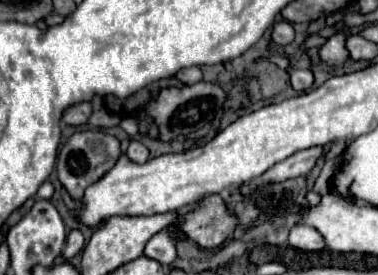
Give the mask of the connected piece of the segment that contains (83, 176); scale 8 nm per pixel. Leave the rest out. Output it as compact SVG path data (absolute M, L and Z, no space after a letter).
M79 131L75 133L67 145L61 147L59 157L57 157L57 177L61 181L61 185L69 191L71 199L81 203L83 201L83 191L99 181L121 157L121 143L117 137L103 133L103 131Z

